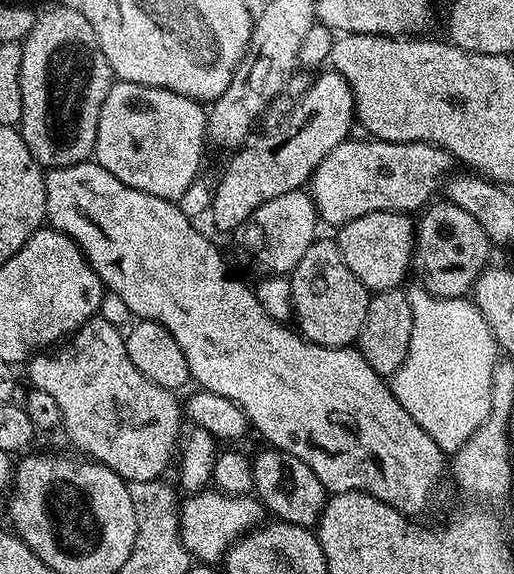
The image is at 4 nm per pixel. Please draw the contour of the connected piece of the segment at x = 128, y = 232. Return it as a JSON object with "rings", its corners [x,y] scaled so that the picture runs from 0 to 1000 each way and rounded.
{"rings":[[[173,279],[167,282],[154,282],[152,286],[136,286],[134,289],[111,289],[95,294],[86,307],[86,319],[89,321],[89,380],[97,389],[99,399],[121,404],[128,411],[142,415],[152,425],[152,432],[167,446],[167,453],[183,467],[183,474],[195,483],[195,493],[202,497],[204,507],[212,514],[218,512],[251,540],[257,547],[267,547],[267,556],[284,561],[305,561],[315,564],[315,571],[323,571],[331,578],[331,585],[339,585],[339,592],[346,592],[346,606],[354,606],[354,620],[362,620],[362,634],[374,650],[372,664],[383,666],[379,671],[391,679],[407,679],[409,683],[424,683],[424,690],[440,690],[440,697],[455,697],[455,704],[463,704],[463,711],[471,711],[471,718],[482,726],[482,740],[492,751],[500,749],[510,761],[516,763],[523,779],[547,784],[549,787],[564,787],[564,794],[580,794],[580,801],[588,801],[588,808],[603,808],[603,815],[611,815],[611,822],[619,829],[619,836],[626,836],[626,843],[636,850],[640,862],[663,861],[665,857],[712,857],[720,864],[728,864],[735,871],[743,871],[751,878],[759,878],[759,885],[767,885],[774,892],[792,895],[796,899],[817,899],[817,894],[831,885],[840,875],[840,866],[848,861],[848,852],[856,847],[856,838],[868,833],[868,791],[866,786],[852,780],[852,774],[844,774],[844,767],[837,767],[837,760],[829,760],[829,753],[821,753],[821,746],[813,746],[813,739],[805,739],[805,730],[798,726],[798,718],[790,718],[790,711],[782,711],[782,704],[774,704],[774,697],[767,690],[761,671],[751,664],[749,653],[728,648],[728,641],[720,641],[720,634],[712,634],[712,627],[700,617],[698,608],[685,603],[621,603],[609,596],[601,596],[597,589],[586,585],[574,573],[562,571],[554,563],[535,561],[525,557],[525,551],[518,551],[518,544],[510,544],[510,530],[502,530],[498,521],[496,503],[488,497],[481,498],[475,491],[465,491],[455,479],[444,477],[444,463],[436,458],[436,449],[428,444],[428,436],[356,373],[348,364],[352,362],[340,352],[325,352],[307,341],[292,341],[284,334],[268,334],[268,328],[253,328],[245,321],[237,321],[237,314],[230,314],[230,307],[222,307],[214,300],[206,300],[206,293],[198,293],[193,282]]]}

